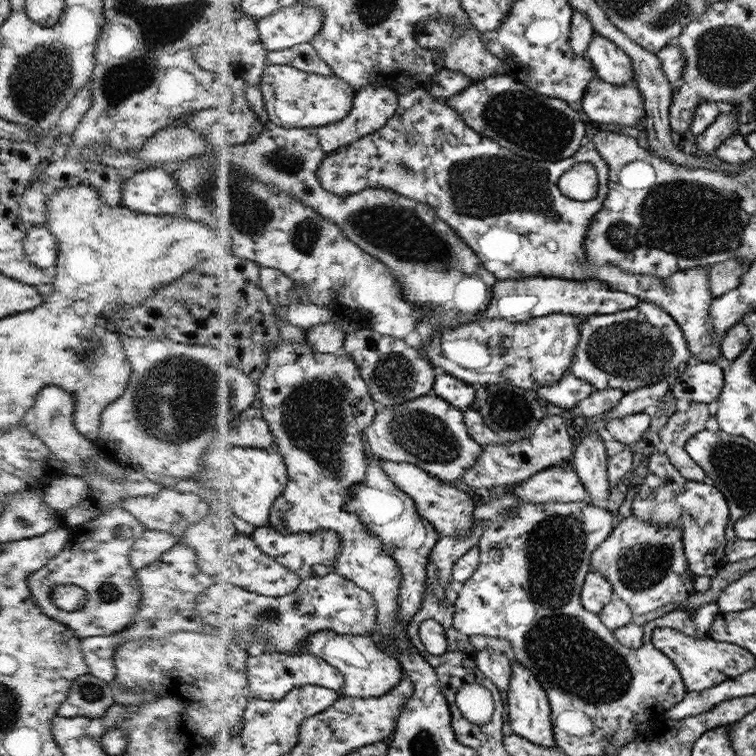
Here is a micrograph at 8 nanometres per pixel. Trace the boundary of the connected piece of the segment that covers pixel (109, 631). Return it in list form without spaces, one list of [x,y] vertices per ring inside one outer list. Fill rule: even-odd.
[[[104,505],[101,512],[88,522],[82,523],[80,528],[76,528],[78,532],[82,532],[81,536],[70,536],[68,542],[62,552],[56,557],[48,559],[48,562],[39,571],[34,571],[28,577],[29,591],[32,593],[34,602],[42,607],[42,612],[46,616],[54,618],[62,624],[65,624],[76,636],[81,638],[89,636],[114,636],[118,632],[126,630],[132,624],[138,608],[141,604],[140,583],[136,577],[137,570],[130,563],[130,550],[132,544],[142,536],[145,526],[137,520],[130,512],[120,506],[112,507],[112,505]],[[60,584],[76,584],[80,588],[86,590],[88,594],[88,603],[84,607],[76,611],[66,611],[54,605],[52,601],[52,590],[54,586]]]

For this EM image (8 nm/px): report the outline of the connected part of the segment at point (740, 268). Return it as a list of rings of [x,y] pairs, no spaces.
[[[731,259],[727,262],[717,263],[708,268],[709,280],[713,290],[712,296],[726,295],[726,292],[733,291],[734,288],[740,286],[744,273],[746,272],[746,265],[741,261]]]

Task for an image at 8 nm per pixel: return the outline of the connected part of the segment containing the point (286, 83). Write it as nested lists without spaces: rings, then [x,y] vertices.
[[[270,65],[262,76],[262,92],[272,126],[284,128],[321,127],[350,116],[358,90],[338,76],[326,76],[283,65]]]

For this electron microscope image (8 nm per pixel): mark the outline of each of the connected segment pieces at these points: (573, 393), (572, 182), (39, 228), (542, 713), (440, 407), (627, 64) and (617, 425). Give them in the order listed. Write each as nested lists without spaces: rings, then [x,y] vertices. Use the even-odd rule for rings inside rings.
[[[569,373],[562,376],[558,383],[550,386],[542,386],[534,390],[542,399],[546,399],[552,406],[560,406],[572,409],[582,400],[588,399],[593,394],[594,385],[589,381],[581,380],[580,377],[574,377]]]
[[[578,163],[561,176],[560,187],[567,197],[574,200],[592,200],[599,188],[596,167],[592,163]]]
[[[46,224],[32,225],[24,240],[27,258],[40,270],[52,271],[58,256],[58,242]]]
[[[512,661],[512,680],[507,694],[508,708],[510,710],[510,728],[514,733],[529,742],[542,747],[557,747],[556,730],[553,728],[552,705],[548,694],[537,677],[521,662]]]
[[[435,392],[408,403],[394,405],[394,407],[382,407],[374,424],[365,430],[365,434],[373,452],[379,455],[384,462],[388,460],[415,464],[448,483],[460,480],[462,477],[465,478],[466,471],[474,467],[474,463],[478,462],[484,450],[468,431],[465,412]]]
[[[595,33],[586,51],[600,80],[627,86],[634,79],[630,57],[608,38]]]
[[[639,412],[622,418],[610,419],[602,430],[610,438],[628,445],[631,442],[638,442],[644,436],[644,432],[650,426],[650,419],[647,413]]]

